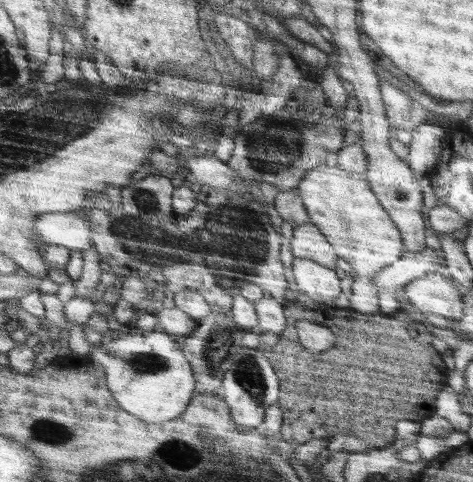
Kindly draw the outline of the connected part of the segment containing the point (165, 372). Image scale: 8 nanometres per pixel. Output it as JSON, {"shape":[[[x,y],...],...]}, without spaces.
{"shape":[[[127,328],[116,339],[93,344],[88,358],[105,368],[108,388],[117,405],[144,422],[166,422],[181,416],[193,400],[197,385],[194,370],[176,342],[162,330],[138,332]]]}

